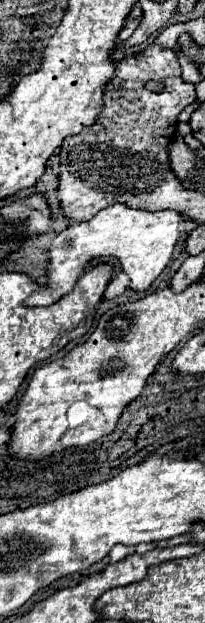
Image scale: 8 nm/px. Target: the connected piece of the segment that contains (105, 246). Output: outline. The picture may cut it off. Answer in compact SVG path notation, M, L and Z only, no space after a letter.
M113 204L103 208L95 218L83 224L69 224L61 234L55 236L49 248L49 266L45 274L45 282L37 292L33 292L25 304L33 306L49 306L55 304L61 296L71 292L71 286L79 280L83 270L93 258L117 258L121 270L129 276L129 288L133 292L145 292L153 280L165 270L171 260L173 248L179 240L179 220L183 216L175 210L161 212L145 212L133 210L125 204Z

